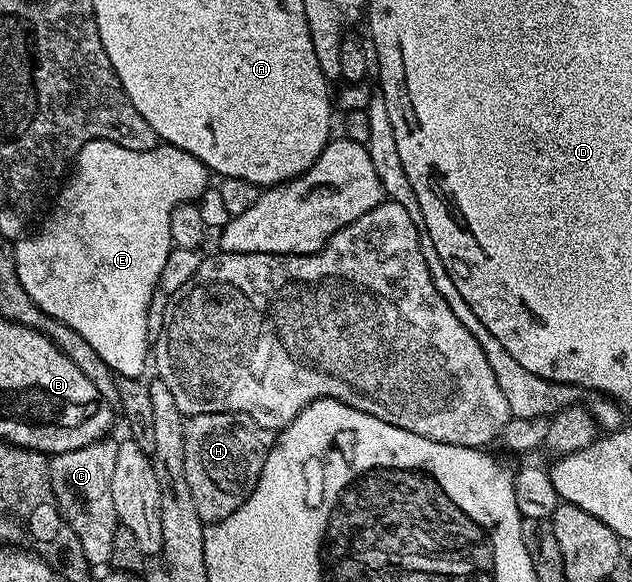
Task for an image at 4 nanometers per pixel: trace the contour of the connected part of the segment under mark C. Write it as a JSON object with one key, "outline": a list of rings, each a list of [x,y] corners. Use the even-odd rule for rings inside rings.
{"outline":[[[107,437],[68,453],[49,456],[50,484],[54,499],[63,517],[72,525],[72,533],[80,537],[80,549],[92,565],[109,564],[112,557],[112,537],[120,526],[112,505],[112,472],[116,466],[118,443]]]}

